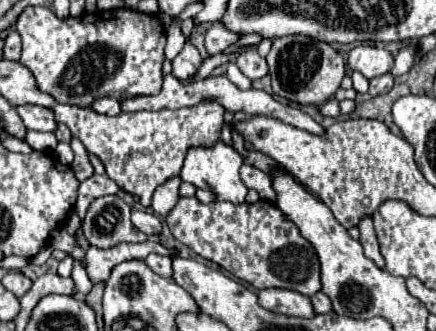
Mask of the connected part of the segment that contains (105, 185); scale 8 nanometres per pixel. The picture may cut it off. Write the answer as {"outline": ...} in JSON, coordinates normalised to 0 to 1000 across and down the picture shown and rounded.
{"outline":[[[209,529],[204,541],[195,541],[186,559],[181,559],[181,583],[177,583],[177,613],[172,613],[172,644],[181,650],[186,674],[190,674],[190,656],[200,644],[200,625],[236,595],[236,589],[264,589],[278,565],[255,547],[245,529]]]}

